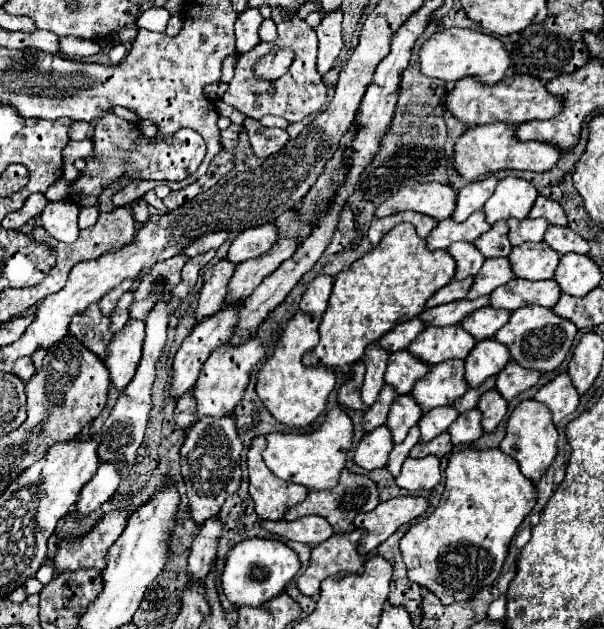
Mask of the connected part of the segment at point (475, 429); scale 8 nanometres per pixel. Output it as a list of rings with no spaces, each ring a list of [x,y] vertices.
[[[477,408],[459,414],[459,418],[449,426],[449,434],[451,434],[451,442],[457,444],[467,444],[467,442],[475,442],[481,434],[483,434],[483,426],[481,426],[481,412]]]

